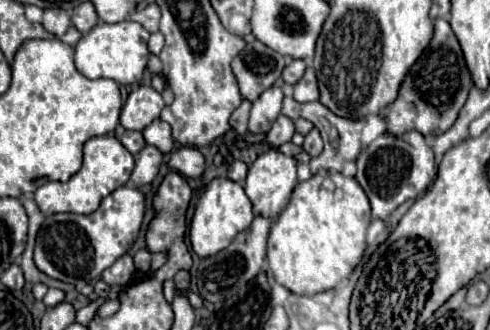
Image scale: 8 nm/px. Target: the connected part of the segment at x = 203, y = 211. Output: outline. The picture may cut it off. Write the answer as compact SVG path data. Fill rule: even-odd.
M217 177L205 185L205 189L201 191L201 195L195 203L195 211L193 211L191 225L189 225L191 247L199 257L215 255L221 249L225 249L237 233L247 229L251 225L251 221L253 221L251 201L245 195L243 187L231 179Z

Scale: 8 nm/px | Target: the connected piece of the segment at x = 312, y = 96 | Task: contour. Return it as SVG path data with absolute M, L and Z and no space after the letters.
M307 65L307 71L305 71L303 79L293 85L293 97L299 103L307 103L307 101L317 101L319 99L317 79L315 79L315 71L313 71L311 65Z

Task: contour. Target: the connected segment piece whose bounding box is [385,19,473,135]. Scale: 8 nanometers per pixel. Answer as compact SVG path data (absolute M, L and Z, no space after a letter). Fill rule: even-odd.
M435 19L435 35L433 35L429 47L409 69L409 73L401 85L397 101L387 107L387 113L385 113L387 131L403 133L409 129L417 129L423 135L445 133L455 123L455 117L457 117L459 109L463 107L471 85L473 85L471 75L463 61L455 33L451 31L451 27L445 19ZM401 111L405 113L405 123L399 123L399 121L403 121L403 117L399 117ZM397 127L405 127L405 129L397 129Z

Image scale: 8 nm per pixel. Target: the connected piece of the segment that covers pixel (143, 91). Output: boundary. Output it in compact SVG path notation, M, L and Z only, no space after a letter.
M139 85L137 89L133 89L129 93L129 97L127 97L125 105L123 105L121 125L125 129L143 131L153 119L159 117L163 107L165 107L163 97L153 87Z

